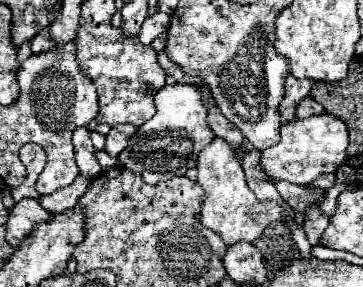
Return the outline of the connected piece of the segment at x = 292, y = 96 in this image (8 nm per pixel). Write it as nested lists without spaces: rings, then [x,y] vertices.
[[[287,76],[285,78],[285,96],[281,100],[281,122],[291,122],[295,118],[295,106],[299,104],[301,98],[309,96],[311,90],[311,80],[307,78],[295,78]]]

